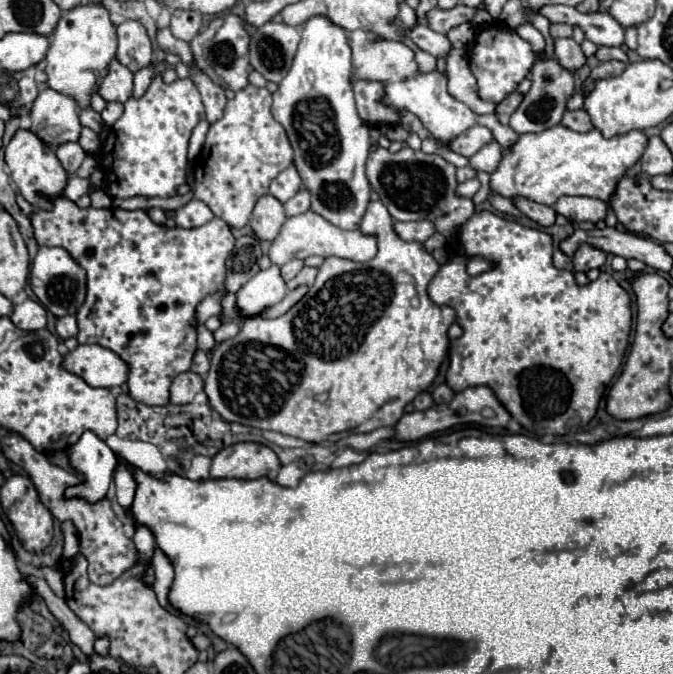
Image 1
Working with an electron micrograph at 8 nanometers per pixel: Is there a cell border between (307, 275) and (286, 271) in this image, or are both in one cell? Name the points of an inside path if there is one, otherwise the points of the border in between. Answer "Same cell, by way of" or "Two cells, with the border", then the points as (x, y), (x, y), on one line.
Two cells, with the border (286, 281), (291, 281), (293, 278), (295, 278), (295, 276), (297, 276), (297, 274), (306, 265)

